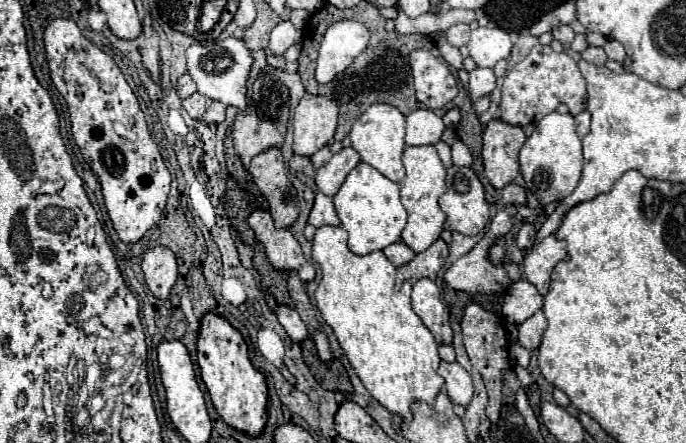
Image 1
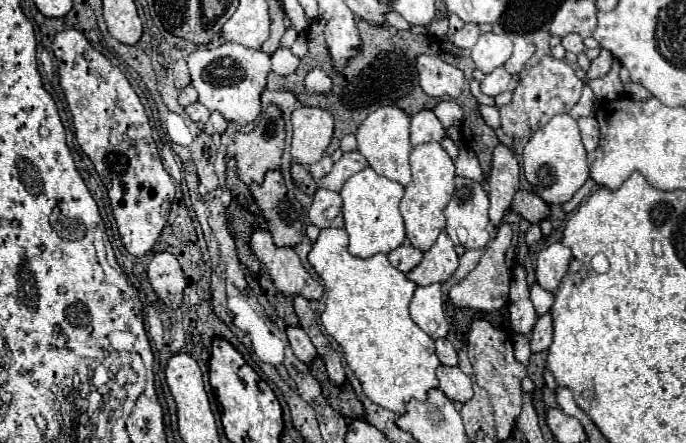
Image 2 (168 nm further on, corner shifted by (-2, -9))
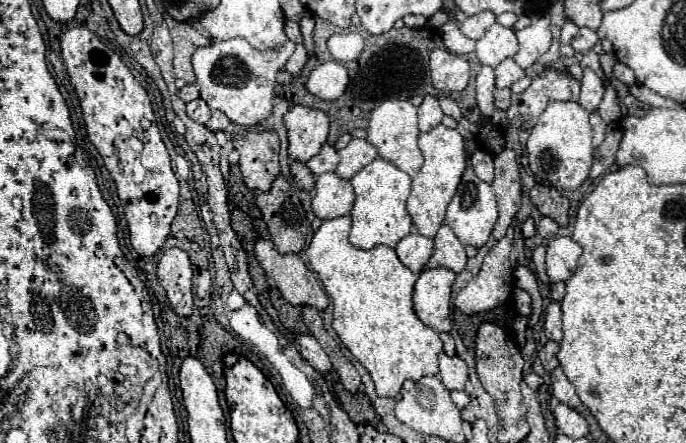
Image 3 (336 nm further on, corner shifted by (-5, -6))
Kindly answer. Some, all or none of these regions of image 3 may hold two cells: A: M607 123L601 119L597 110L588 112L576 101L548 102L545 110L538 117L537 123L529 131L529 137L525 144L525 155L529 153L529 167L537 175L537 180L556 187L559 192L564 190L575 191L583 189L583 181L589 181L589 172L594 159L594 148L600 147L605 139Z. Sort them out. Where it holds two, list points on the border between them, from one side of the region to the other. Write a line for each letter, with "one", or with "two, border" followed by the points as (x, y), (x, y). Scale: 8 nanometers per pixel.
A: two, border (590, 112), (591, 143), (594, 147)

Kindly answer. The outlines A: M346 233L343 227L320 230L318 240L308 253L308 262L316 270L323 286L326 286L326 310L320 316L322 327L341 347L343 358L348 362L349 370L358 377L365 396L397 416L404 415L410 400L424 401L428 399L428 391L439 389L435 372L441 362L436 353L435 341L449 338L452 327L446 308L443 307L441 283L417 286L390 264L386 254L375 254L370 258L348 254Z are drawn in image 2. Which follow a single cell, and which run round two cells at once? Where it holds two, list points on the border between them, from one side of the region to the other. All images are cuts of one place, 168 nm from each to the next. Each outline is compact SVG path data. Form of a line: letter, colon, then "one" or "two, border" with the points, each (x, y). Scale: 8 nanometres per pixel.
A: two, border (417, 286), (408, 304), (409, 315), (435, 340)

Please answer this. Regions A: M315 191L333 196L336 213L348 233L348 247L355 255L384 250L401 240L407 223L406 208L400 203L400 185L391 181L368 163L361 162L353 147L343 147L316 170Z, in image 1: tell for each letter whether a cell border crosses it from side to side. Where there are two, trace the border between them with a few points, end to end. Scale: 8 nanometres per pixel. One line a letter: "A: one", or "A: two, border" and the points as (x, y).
A: two, border (360, 161), (346, 175), (333, 196)

